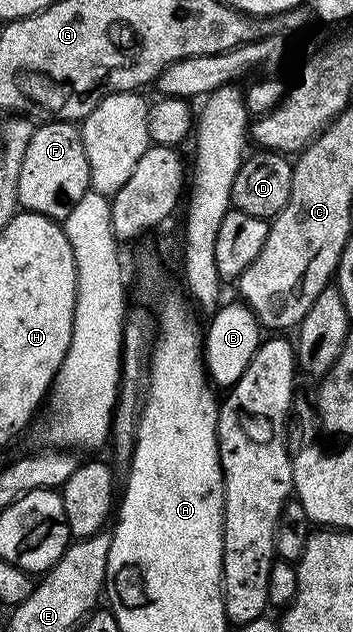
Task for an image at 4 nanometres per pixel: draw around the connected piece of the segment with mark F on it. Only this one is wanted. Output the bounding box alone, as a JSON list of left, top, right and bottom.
[17,121,89,221]

